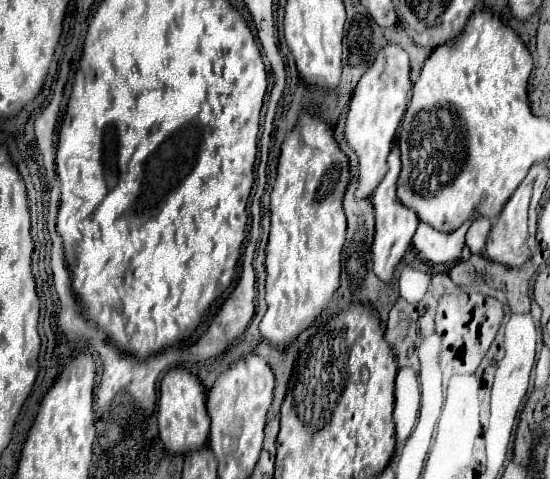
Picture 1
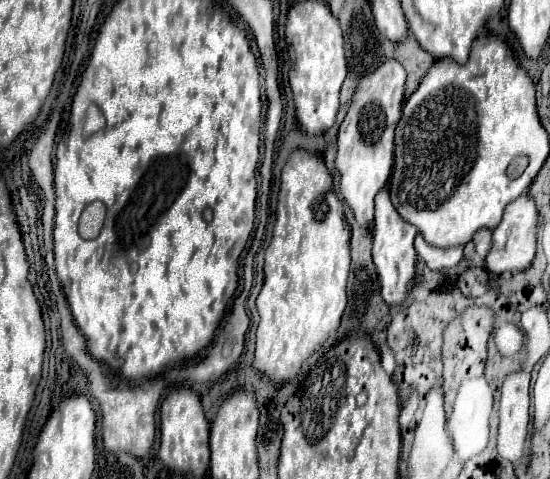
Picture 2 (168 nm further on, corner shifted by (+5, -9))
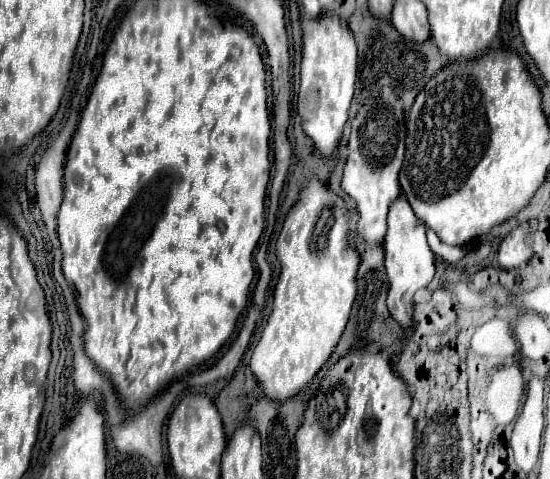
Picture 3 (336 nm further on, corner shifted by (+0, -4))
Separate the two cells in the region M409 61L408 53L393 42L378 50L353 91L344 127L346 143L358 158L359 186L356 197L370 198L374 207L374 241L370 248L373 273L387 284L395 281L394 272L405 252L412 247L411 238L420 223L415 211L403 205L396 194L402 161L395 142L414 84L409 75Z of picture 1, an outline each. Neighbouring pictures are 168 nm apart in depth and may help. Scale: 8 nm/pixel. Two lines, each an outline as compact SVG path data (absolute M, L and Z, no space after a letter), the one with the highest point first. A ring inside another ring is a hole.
M389 42L376 53L374 61L359 78L347 108L344 137L358 158L359 186L356 197L371 198L387 171L387 158L396 142L400 124L412 97L408 53L400 45Z
M396 143L392 145L391 152L387 158L388 171L379 182L375 192L371 195L370 201L374 207L374 241L371 245L371 256L373 273L378 279L390 284L395 281L394 272L401 264L405 252L410 249L412 237L420 223L417 214L413 209L403 205L403 202L397 197L397 183L401 174L402 161L400 158L400 149Z

